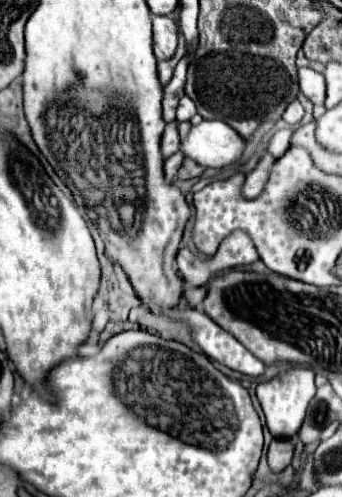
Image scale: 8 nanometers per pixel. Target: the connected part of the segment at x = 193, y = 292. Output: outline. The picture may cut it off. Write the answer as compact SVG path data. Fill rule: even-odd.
M206 285L204 287L186 287L186 303L188 303L188 307L198 307L202 301L204 301L204 297L206 297Z

